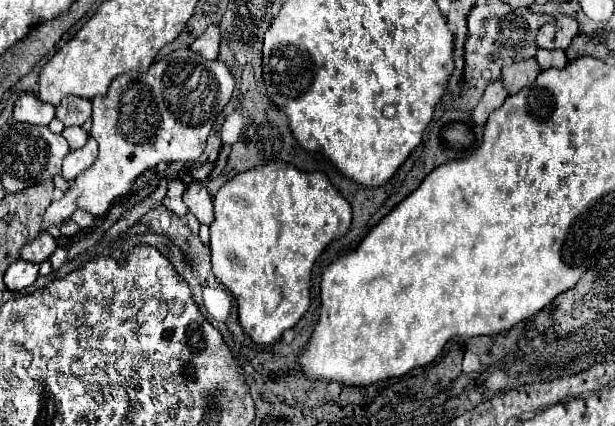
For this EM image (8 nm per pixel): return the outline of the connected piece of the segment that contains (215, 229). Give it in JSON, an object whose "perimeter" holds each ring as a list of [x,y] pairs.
{"perimeter":[[[284,161],[268,163],[268,165],[262,165],[258,169],[250,169],[246,173],[240,173],[240,175],[236,175],[234,179],[230,179],[228,183],[224,183],[220,187],[220,191],[214,195],[214,223],[210,225],[212,271],[214,271],[216,279],[234,295],[234,299],[238,303],[238,323],[244,329],[244,333],[250,335],[250,339],[254,343],[258,343],[258,345],[270,345],[270,343],[278,341],[286,329],[292,329],[300,321],[300,317],[310,307],[310,273],[312,273],[314,261],[318,259],[318,255],[326,249],[326,245],[330,241],[334,241],[336,237],[348,233],[350,221],[352,221],[350,203],[332,187],[332,183],[322,173],[304,173],[304,171],[296,169],[294,165],[286,165]]]}

